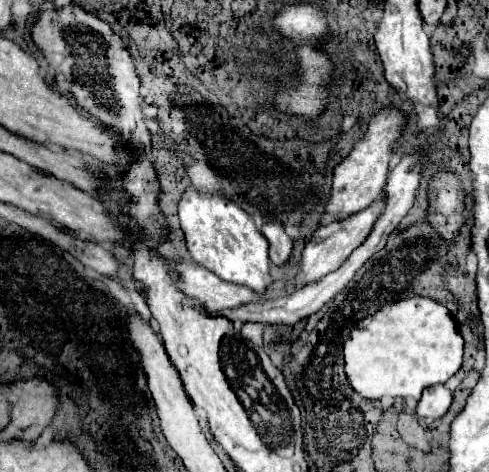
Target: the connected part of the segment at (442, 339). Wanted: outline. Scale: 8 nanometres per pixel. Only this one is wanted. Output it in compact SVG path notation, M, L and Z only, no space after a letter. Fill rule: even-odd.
M406 298L384 304L378 312L358 320L344 340L344 372L350 386L368 400L400 396L418 400L420 418L442 418L452 402L452 392L442 384L462 366L462 336L444 304L430 298Z

